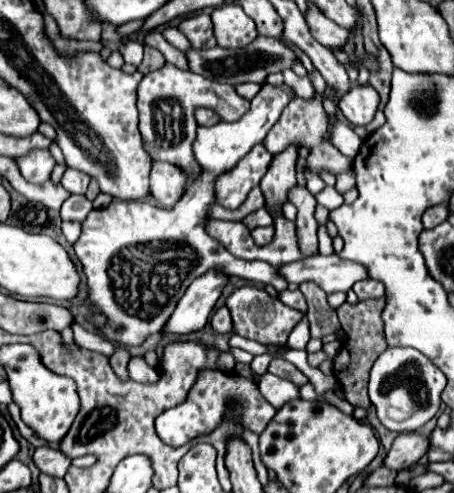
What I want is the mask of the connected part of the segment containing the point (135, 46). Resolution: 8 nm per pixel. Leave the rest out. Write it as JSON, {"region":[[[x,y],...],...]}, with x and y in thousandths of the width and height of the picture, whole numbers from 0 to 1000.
{"region":[[[286,79],[286,83],[278,83],[278,87],[264,95],[264,108],[269,108],[269,116],[273,116],[278,128],[304,136],[308,124],[313,124],[313,87]]]}

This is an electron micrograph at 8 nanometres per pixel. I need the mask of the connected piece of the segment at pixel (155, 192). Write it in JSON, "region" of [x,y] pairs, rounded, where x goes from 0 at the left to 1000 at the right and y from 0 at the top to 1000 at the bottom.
{"region":[[[357,327],[335,331],[330,391],[357,420],[388,416],[405,391],[405,351]]]}

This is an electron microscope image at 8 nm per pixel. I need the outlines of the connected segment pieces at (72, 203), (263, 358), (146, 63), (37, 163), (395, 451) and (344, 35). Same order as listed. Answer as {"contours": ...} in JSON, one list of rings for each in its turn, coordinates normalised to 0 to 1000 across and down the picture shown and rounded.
{"contours":[[[[159,394],[150,408],[137,416],[137,448],[185,448],[203,424],[203,408],[189,396]]],[[[586,716],[586,720],[573,720],[573,724],[559,724],[551,744],[564,761],[579,761],[588,757],[595,728],[604,728],[599,716]]],[[[317,91],[317,124],[313,124],[313,132],[304,136],[304,144],[313,144],[313,148],[322,152],[322,148],[330,148],[330,144],[352,140],[357,132],[361,132],[361,112],[357,112],[348,99]]],[[[88,302],[40,323],[40,343],[44,343],[48,359],[62,371],[79,371],[79,375],[93,375],[110,363],[119,335],[123,335],[123,327],[110,314],[110,306],[88,306]]],[[[885,878],[868,890],[863,911],[850,919],[841,943],[881,955],[903,951],[921,939],[921,931],[943,915],[943,886],[930,886],[921,878]]],[[[678,6],[670,34],[674,34],[674,47],[683,55],[687,75],[705,91],[714,91],[714,95],[753,95],[758,83],[767,79],[771,63],[758,59],[758,55],[749,55],[749,51],[740,51],[731,39],[722,39],[709,26],[709,18],[700,18],[700,10]]]]}

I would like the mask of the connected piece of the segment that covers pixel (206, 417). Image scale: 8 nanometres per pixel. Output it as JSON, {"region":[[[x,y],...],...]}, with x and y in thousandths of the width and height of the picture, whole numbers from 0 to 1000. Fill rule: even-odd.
{"region":[[[445,748],[436,753],[432,781],[414,793],[414,805],[405,817],[388,822],[383,830],[361,834],[344,850],[344,878],[348,886],[374,903],[374,907],[396,907],[427,886],[458,882],[476,866],[489,862],[489,846],[511,846],[520,858],[529,858],[537,870],[551,870],[559,878],[577,878],[581,862],[604,846],[608,830],[568,797],[568,781],[533,761],[520,757],[489,757],[480,748]]]}

